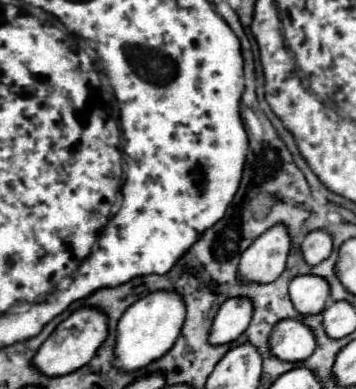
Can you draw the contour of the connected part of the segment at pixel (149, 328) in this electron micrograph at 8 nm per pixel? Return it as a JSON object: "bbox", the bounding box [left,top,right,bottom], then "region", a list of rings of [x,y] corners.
{"bbox":[114,292,186,372],"region":[[[152,292],[134,302],[118,320],[116,344],[114,344],[114,368],[122,372],[136,372],[150,362],[162,358],[176,342],[184,324],[186,306],[176,292]]]}

